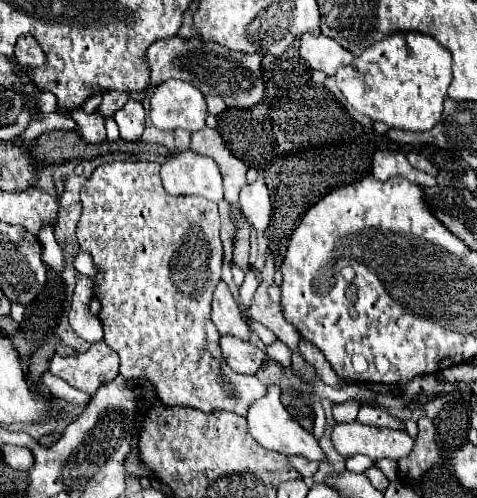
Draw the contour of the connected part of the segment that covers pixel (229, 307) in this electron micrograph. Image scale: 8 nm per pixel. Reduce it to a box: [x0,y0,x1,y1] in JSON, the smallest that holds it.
[211,282,251,340]

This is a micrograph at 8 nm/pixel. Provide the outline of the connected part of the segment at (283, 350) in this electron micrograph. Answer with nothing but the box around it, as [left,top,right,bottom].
[267,340,291,368]

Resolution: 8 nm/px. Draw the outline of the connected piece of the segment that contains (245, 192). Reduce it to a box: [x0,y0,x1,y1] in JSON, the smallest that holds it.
[239,180,271,232]

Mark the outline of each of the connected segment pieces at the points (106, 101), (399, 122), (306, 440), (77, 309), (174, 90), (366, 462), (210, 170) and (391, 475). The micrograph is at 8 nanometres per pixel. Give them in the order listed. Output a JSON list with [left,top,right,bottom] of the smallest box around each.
[[95,90,129,118],[335,32,451,132],[247,386,325,462],[69,274,103,342],[149,80,207,130],[345,455,375,473],[161,150,223,200],[377,460,397,482]]

